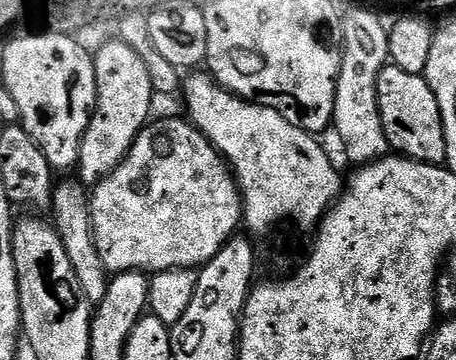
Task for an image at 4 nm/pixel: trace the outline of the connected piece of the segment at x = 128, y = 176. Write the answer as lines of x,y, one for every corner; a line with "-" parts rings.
186,118
155,122
148,122
115,170
94,184
89,195
92,237
111,273
198,269
225,246
241,223
237,184
219,152

